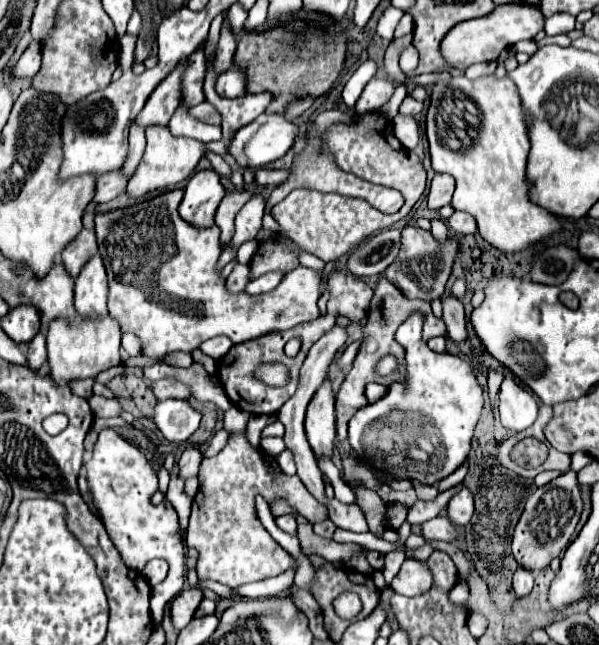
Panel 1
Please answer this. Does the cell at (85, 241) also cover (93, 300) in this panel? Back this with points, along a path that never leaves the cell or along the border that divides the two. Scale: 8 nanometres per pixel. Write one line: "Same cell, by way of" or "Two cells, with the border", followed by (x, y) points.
Two cells, with the border (75, 277), (78, 277), (80, 270), (89, 260), (89, 257), (99, 253)

